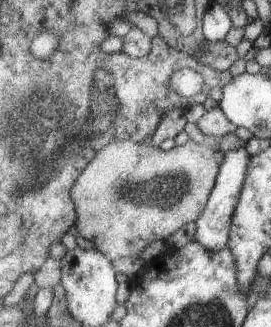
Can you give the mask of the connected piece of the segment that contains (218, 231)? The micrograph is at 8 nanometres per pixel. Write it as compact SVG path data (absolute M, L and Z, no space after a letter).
M238 148L236 150L228 150L221 154L221 166L219 167L219 177L215 185L215 189L211 193L208 200L207 209L197 221L197 231L195 232L195 240L206 246L209 250L220 251L224 249L231 240L231 229L233 219L235 218L236 208L239 206L241 195L243 194L244 184L249 174L252 156L248 154L246 148Z

